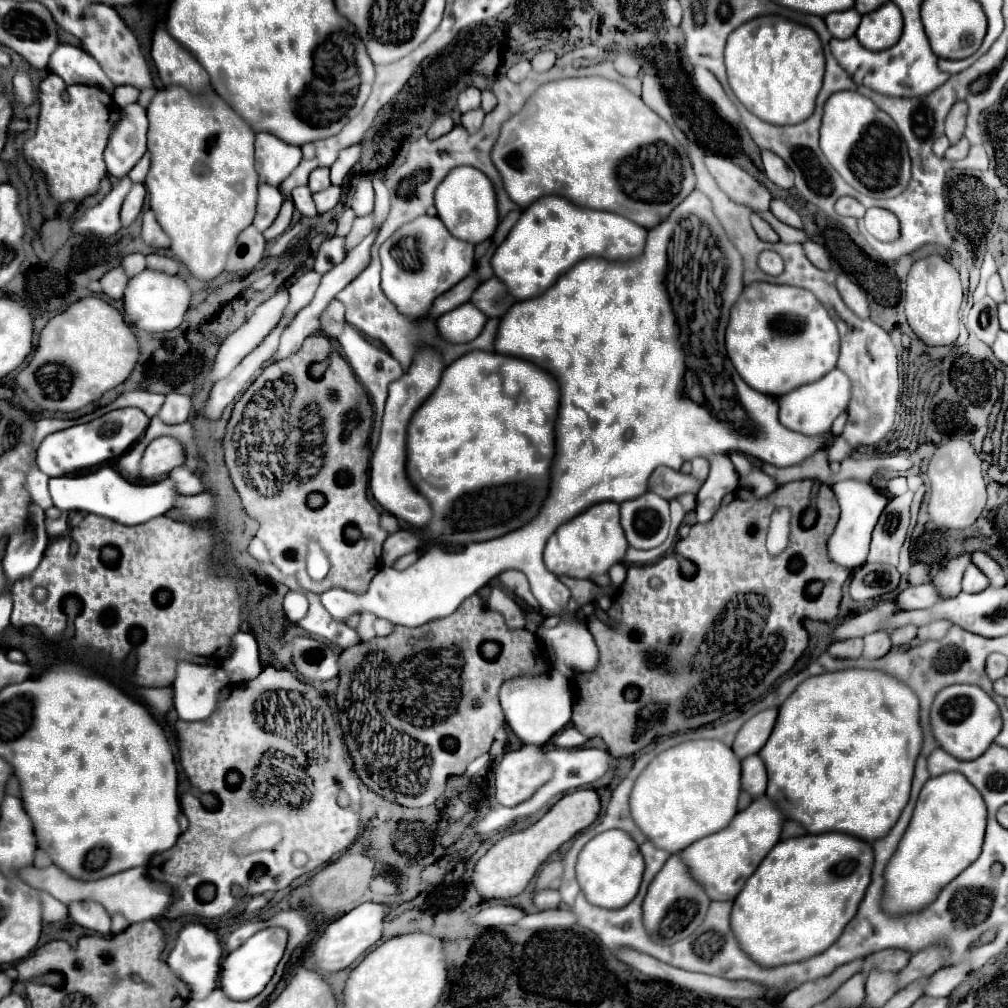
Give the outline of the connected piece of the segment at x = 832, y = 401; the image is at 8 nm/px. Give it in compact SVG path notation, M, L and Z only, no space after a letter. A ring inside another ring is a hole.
M833 369L819 381L801 385L801 387L793 389L791 393L779 397L779 421L785 427L793 425L787 429L795 429L797 433L805 433L809 437L823 435L823 433L829 433L833 421L841 413L847 411L849 401L851 401L851 381L849 381L849 377L845 377L845 373L841 369ZM799 425L807 425L807 431L803 431L803 427L799 427Z

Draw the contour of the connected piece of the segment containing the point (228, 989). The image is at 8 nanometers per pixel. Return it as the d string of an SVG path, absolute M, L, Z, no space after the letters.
M269 927L269 929L255 933L239 949L231 951L223 959L223 969L221 969L221 977L219 977L219 987L225 991L225 995L235 999L235 1001L253 999L255 995L259 995L265 989L265 985L271 981L271 977L275 975L275 967L281 961L285 947L287 947L287 939L289 939L287 929Z

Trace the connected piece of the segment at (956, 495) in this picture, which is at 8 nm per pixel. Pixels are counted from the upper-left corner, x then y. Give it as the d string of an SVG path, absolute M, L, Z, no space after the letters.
M951 439L941 443L929 463L927 477L931 481L929 495L929 515L941 529L965 529L973 525L985 507L987 491L981 471L981 459L973 445L963 439Z

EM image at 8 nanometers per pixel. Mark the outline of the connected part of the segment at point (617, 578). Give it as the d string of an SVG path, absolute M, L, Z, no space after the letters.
M623 563L613 565L613 567L609 569L609 577L611 577L611 583L613 583L615 587L623 585L623 581L625 581L625 577L627 577L627 567L625 567Z

